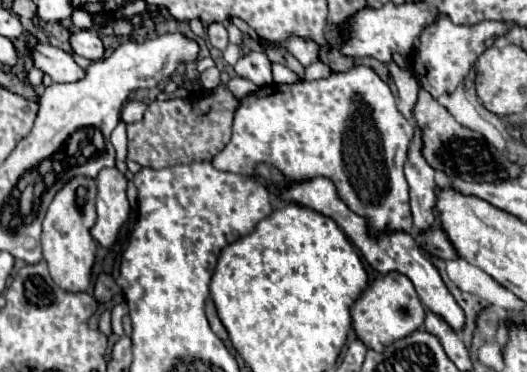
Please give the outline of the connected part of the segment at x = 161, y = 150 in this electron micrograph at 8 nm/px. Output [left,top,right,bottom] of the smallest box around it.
[126,72,238,170]

